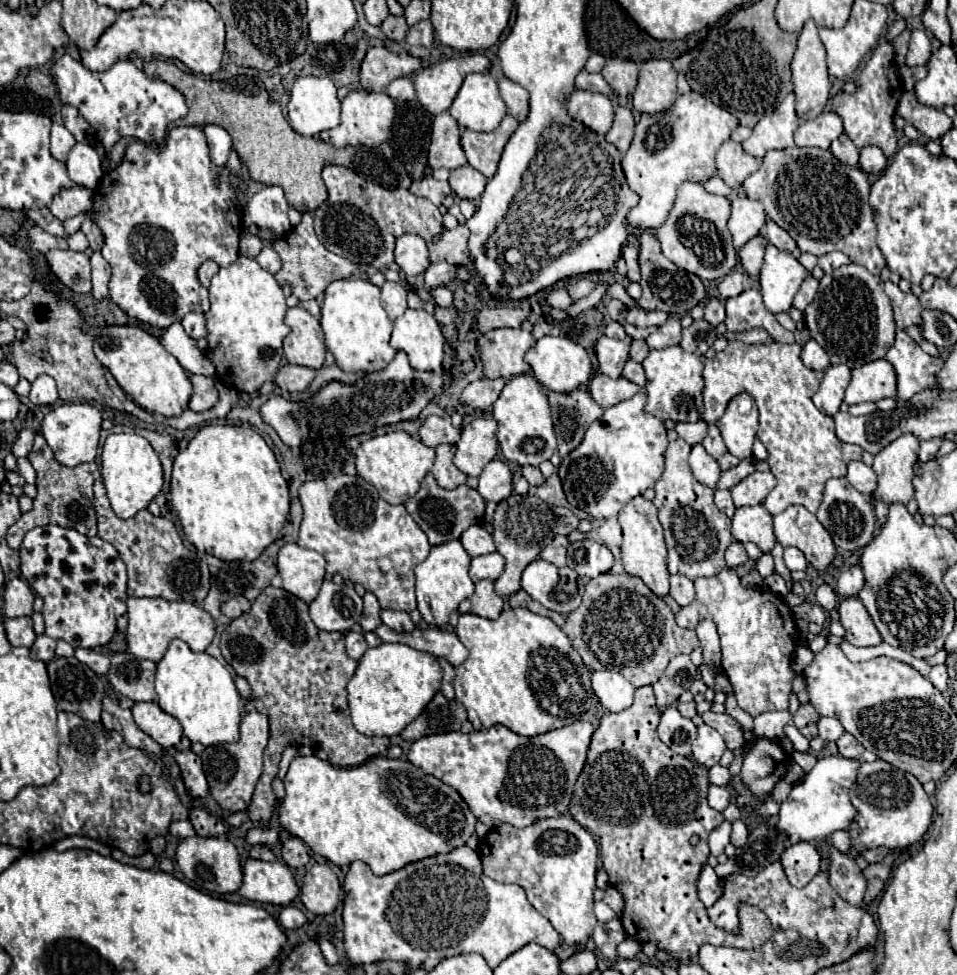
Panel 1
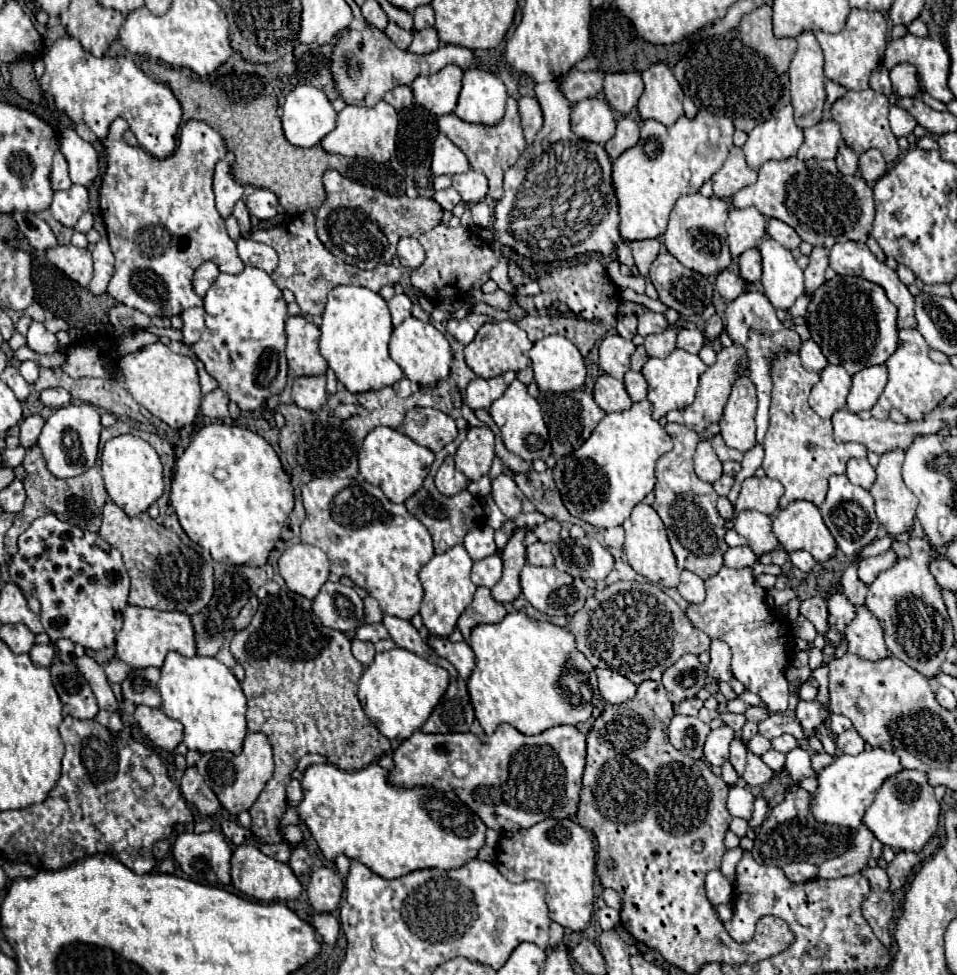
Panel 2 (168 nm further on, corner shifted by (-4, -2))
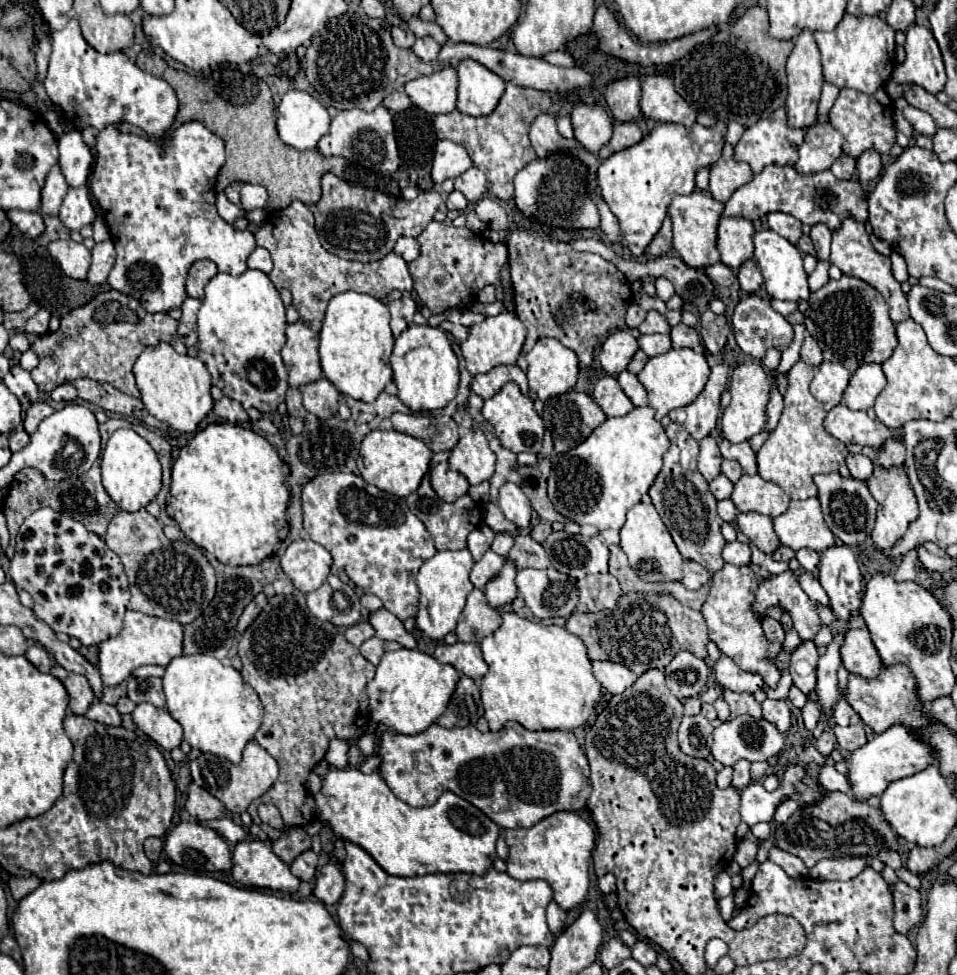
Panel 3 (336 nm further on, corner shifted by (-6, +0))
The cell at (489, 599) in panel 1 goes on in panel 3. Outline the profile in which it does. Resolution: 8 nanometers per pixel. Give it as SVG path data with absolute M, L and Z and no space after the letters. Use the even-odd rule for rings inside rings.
M473 589L467 597L467 605L455 627L455 635L457 641L481 643L487 635L495 633L499 625L501 625L501 615L497 613L497 609L487 605L481 589Z

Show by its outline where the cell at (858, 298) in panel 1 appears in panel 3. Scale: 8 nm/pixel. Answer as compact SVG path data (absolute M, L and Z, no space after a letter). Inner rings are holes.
M843 275L839 281L829 281L809 297L809 309L805 313L805 327L819 343L823 357L833 363L841 363L853 373L863 363L883 363L891 357L897 337L895 325L889 317L889 305L877 289L869 283Z

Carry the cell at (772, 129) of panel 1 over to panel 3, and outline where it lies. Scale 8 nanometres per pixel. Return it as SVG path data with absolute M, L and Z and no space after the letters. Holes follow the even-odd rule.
M779 107L769 119L761 119L755 125L751 125L749 129L745 129L743 137L735 145L733 159L749 163L753 173L761 173L761 169L767 165L781 165L781 167L783 165L795 165L795 161L799 159L797 151L799 151L799 145L803 143L803 137L805 137L805 131L803 129L791 129L785 121L785 109Z

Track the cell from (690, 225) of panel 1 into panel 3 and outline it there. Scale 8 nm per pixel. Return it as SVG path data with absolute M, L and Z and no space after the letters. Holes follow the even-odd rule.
M695 189L691 195L675 195L669 205L669 217L673 221L673 247L679 257L695 269L707 267L719 261L717 251L717 223L723 213L723 203L715 201L707 191Z

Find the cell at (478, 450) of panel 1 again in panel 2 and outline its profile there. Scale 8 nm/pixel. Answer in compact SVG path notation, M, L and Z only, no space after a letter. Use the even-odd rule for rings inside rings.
M487 425L471 427L467 439L459 445L455 455L455 469L465 473L469 481L489 475L495 457L495 435Z

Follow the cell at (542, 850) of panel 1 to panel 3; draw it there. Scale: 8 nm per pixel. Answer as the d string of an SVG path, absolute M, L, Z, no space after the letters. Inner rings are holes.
M559 811L529 829L505 829L505 843L509 845L507 873L521 881L543 879L553 889L553 899L561 909L569 911L585 901L589 889L589 861L595 847L595 827L579 813Z

